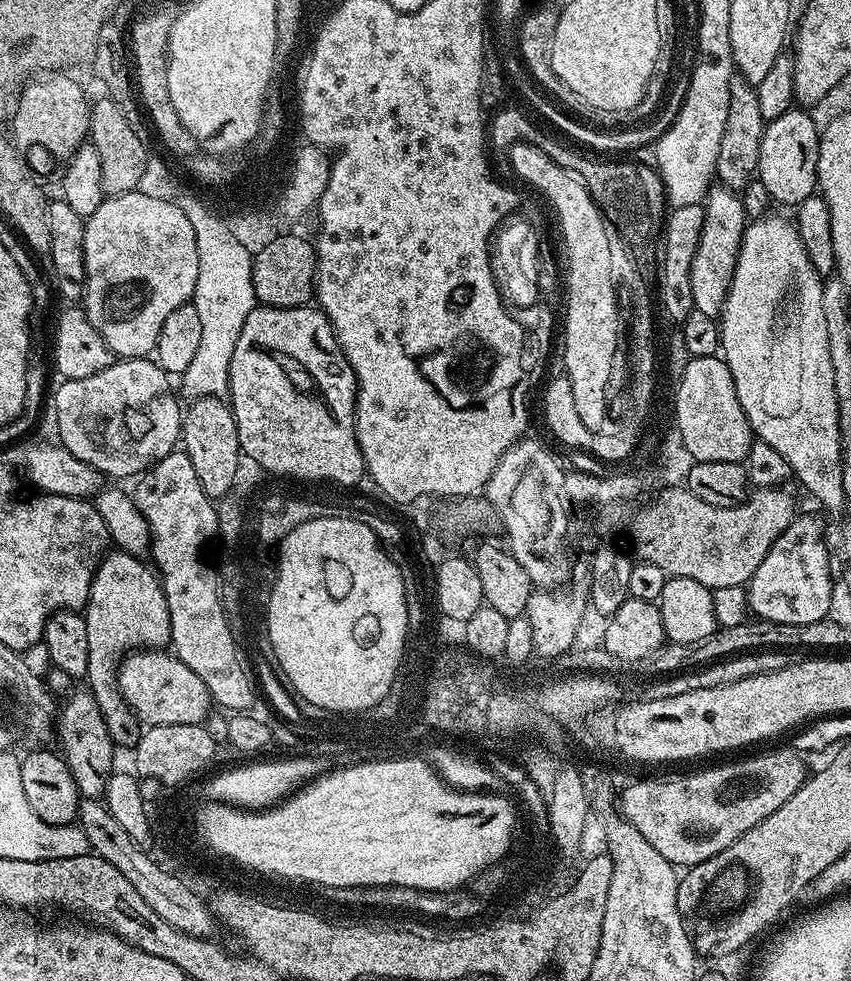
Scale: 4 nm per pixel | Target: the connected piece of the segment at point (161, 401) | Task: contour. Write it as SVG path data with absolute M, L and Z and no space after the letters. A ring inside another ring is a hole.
M120 358L113 362L106 370L102 370L98 374L90 374L90 378L64 380L61 383L61 388L56 392L56 428L60 431L60 437L58 437L59 443L66 450L70 450L70 454L74 454L74 458L78 458L82 462L94 466L97 470L104 473L105 477L139 477L141 474L147 472L153 464L156 464L162 458L166 458L166 454L173 452L176 442L180 440L182 435L182 404L178 399L177 393L175 391L172 393L172 384L168 380L171 380L169 373L162 371L159 364L152 358Z

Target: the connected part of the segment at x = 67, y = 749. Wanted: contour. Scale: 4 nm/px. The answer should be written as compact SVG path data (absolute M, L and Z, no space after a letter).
M73 690L63 697L58 715L54 720L54 736L60 739L58 751L64 757L70 774L76 779L76 788L86 800L99 800L104 795L108 780L112 777L112 751L114 745L106 730L106 722L102 710L98 710L98 702L87 690Z

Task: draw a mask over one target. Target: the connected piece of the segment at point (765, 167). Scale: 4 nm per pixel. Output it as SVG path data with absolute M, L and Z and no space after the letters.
M793 106L786 114L767 121L761 140L758 178L766 186L769 197L780 204L795 206L817 191L816 167L821 129L816 128L808 110Z

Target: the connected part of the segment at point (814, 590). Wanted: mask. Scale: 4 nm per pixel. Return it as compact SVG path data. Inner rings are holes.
M797 515L770 546L762 566L754 570L746 591L753 617L779 624L809 624L829 619L832 608L832 568L825 540L826 525L816 516Z

